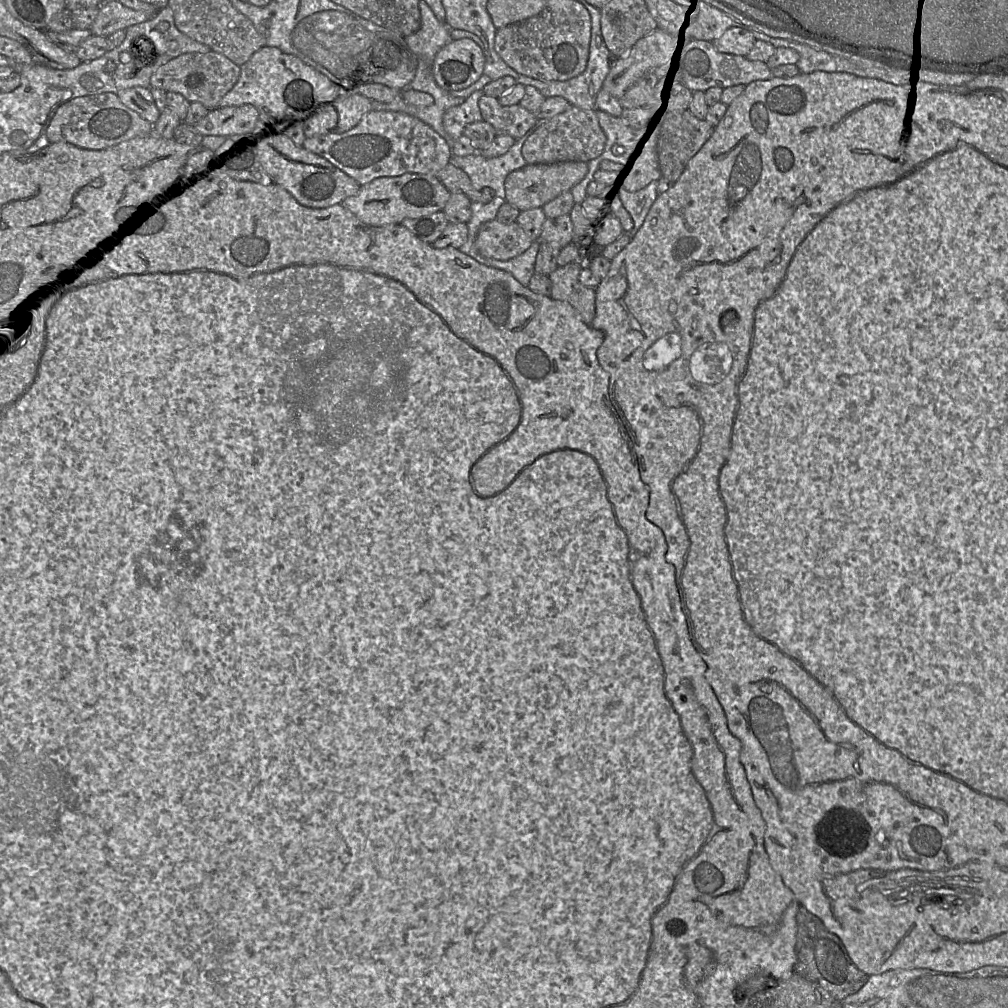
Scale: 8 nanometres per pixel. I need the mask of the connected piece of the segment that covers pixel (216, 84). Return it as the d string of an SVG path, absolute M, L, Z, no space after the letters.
M209 51L191 52L161 65L150 78L150 86L166 92L177 92L189 102L200 102L208 109L219 106L221 99L232 89L240 76L240 67L226 56Z

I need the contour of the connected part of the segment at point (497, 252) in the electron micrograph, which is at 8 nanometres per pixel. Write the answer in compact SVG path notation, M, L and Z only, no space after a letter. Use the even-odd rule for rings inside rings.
M496 219L483 223L475 239L475 247L480 255L499 261L521 255L531 243L530 237L516 221L503 224Z

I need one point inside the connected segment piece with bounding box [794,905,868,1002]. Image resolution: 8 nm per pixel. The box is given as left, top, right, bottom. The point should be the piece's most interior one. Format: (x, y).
(821, 956)

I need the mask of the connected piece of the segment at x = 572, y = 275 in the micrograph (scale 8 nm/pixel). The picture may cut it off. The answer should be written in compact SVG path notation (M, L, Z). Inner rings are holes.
M569 263L557 267L550 275L552 283L551 298L570 304L580 319L591 326L596 313L595 289L583 286L579 275L584 265Z

